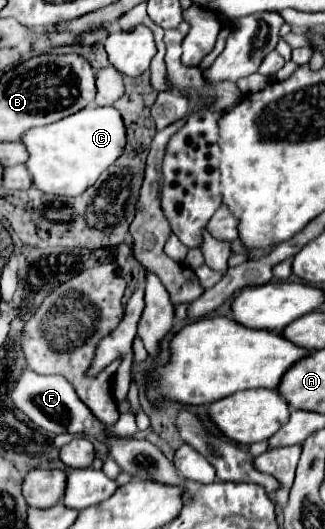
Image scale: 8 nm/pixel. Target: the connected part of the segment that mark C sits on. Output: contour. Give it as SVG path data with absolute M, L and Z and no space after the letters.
M87 107L57 123L27 131L21 141L25 141L27 151L31 153L27 169L33 175L33 183L51 195L77 197L87 191L117 157L123 155L127 143L125 137L127 131L123 117L115 107Z

